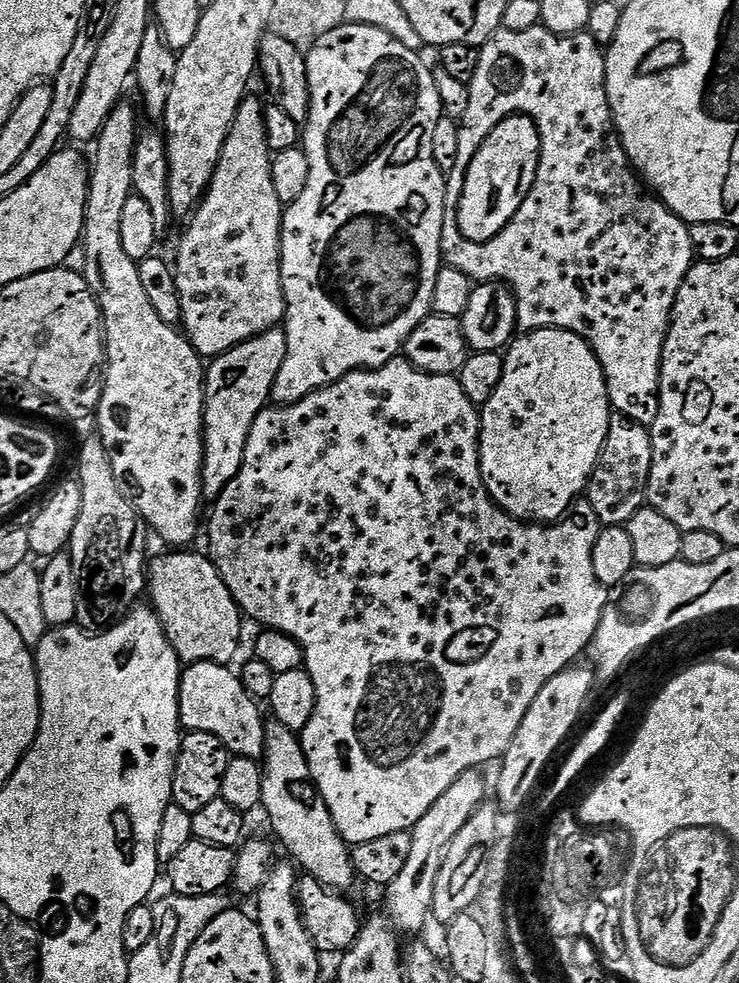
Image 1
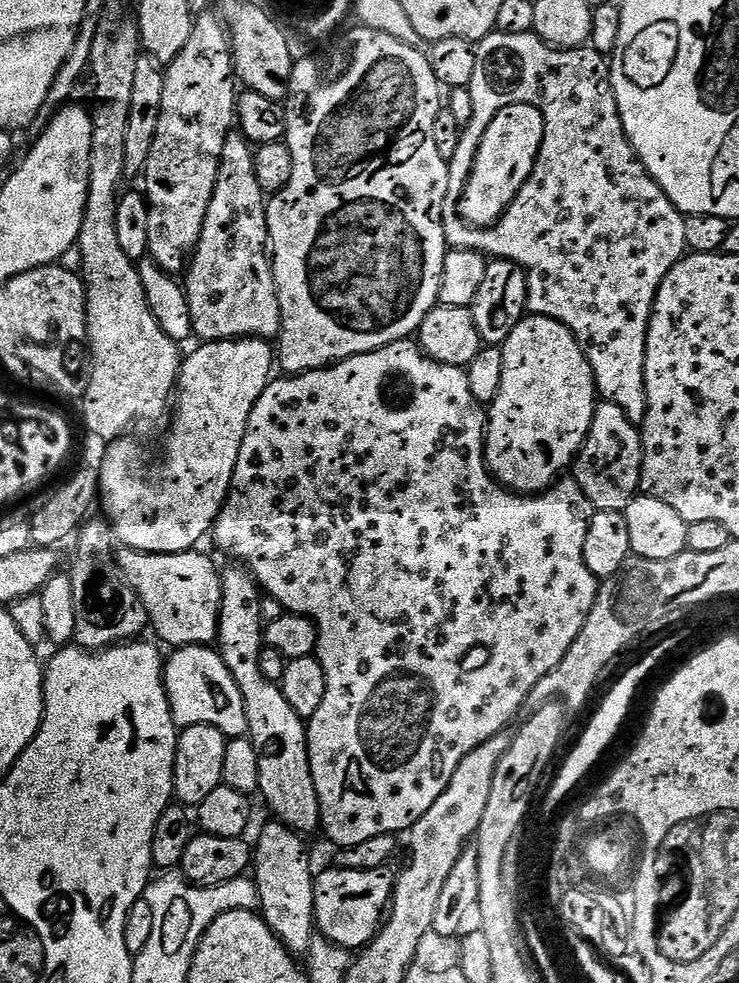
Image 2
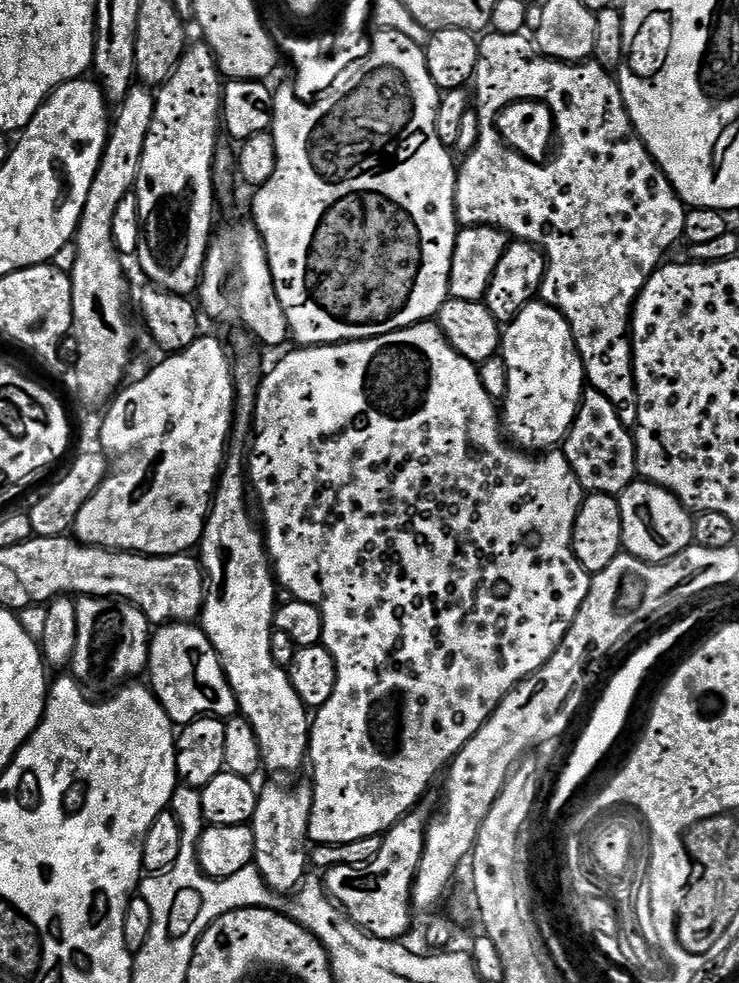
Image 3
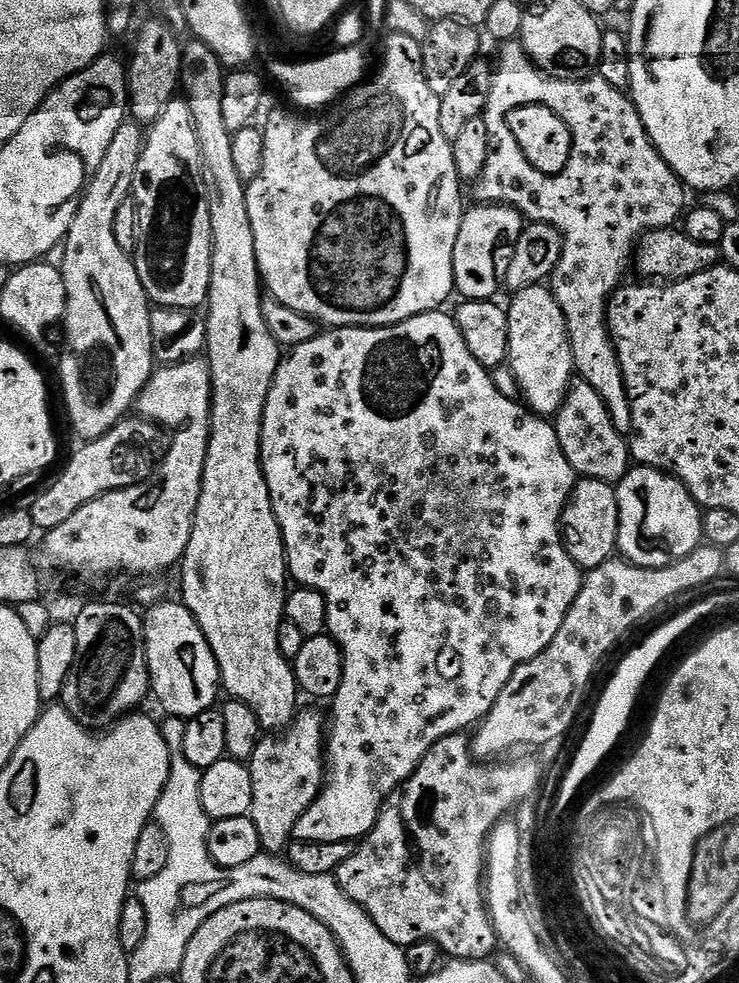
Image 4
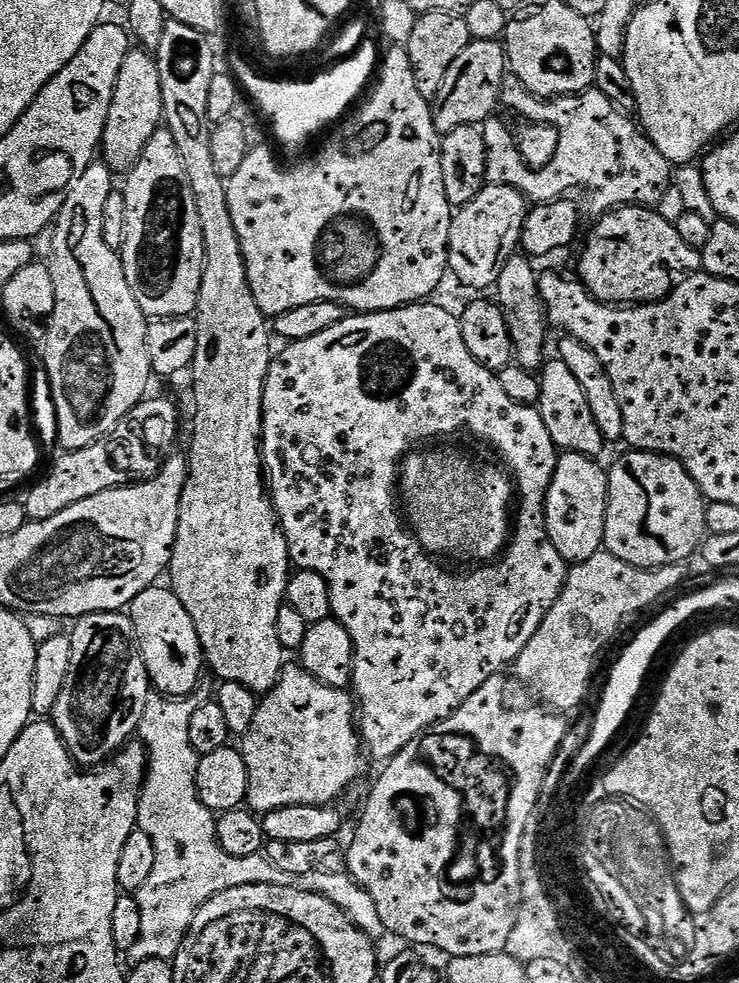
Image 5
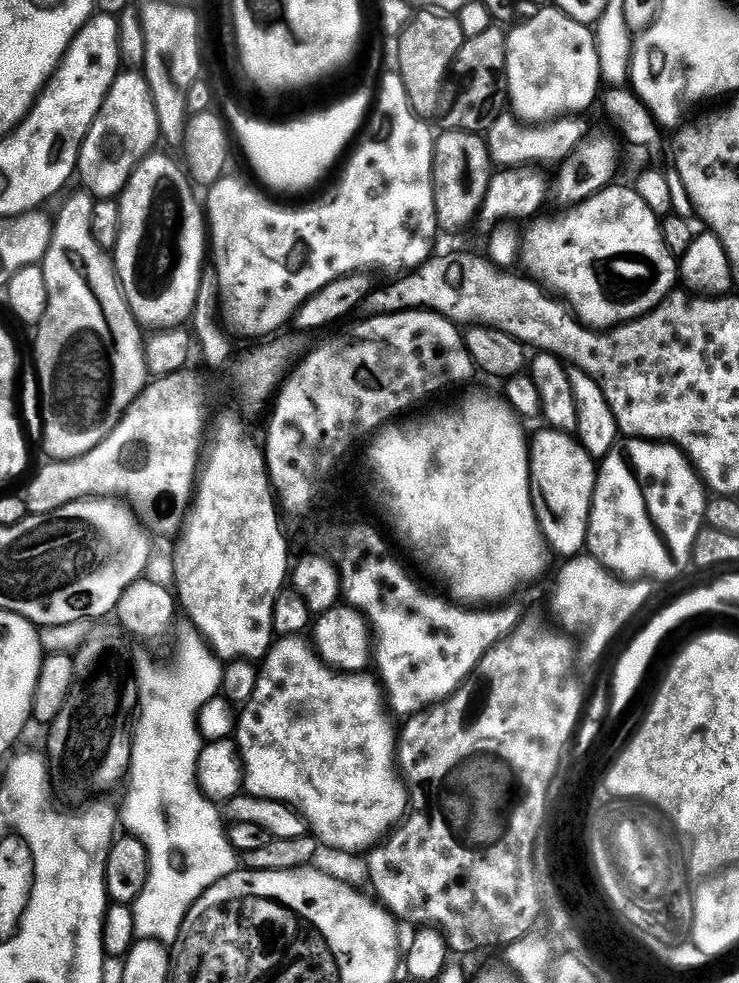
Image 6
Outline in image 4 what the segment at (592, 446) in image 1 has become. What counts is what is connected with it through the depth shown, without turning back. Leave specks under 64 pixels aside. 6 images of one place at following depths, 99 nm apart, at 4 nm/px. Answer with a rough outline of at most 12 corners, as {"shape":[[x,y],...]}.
{"shape":[[543,283],[506,304],[507,367],[555,417],[574,378],[562,306]]}

